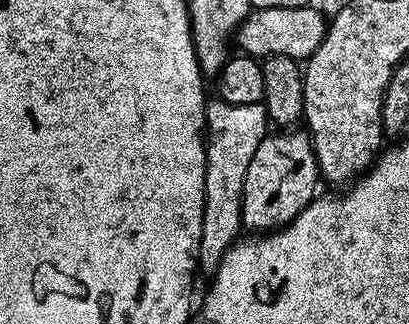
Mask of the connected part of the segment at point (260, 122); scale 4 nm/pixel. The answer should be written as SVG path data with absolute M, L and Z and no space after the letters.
M219 99L207 102L204 110L206 126L206 179L204 180L204 214L202 215L202 239L198 247L199 272L211 275L222 263L224 253L241 236L242 187L246 183L246 171L258 143L269 132L268 112L263 104L235 105Z

